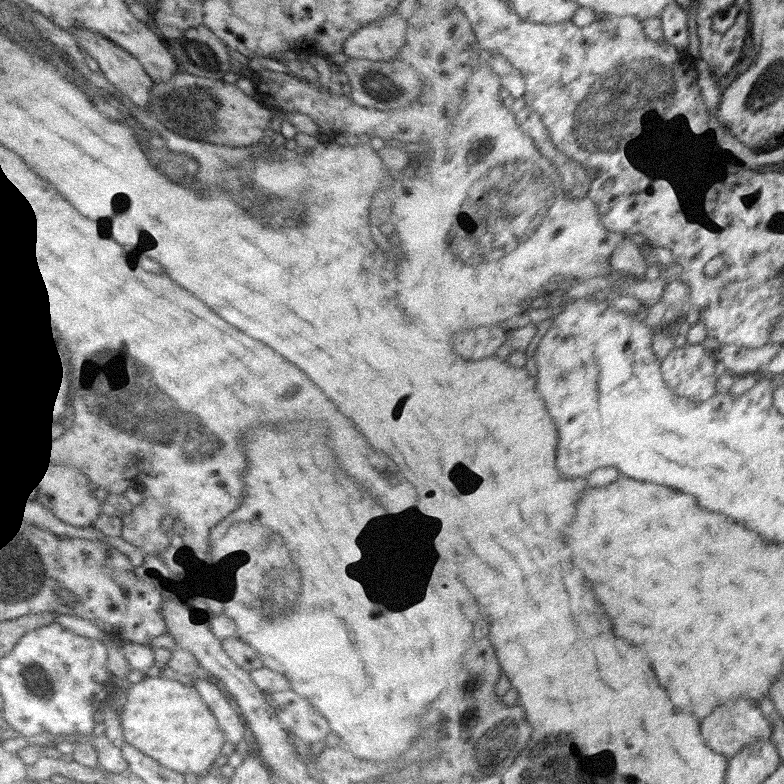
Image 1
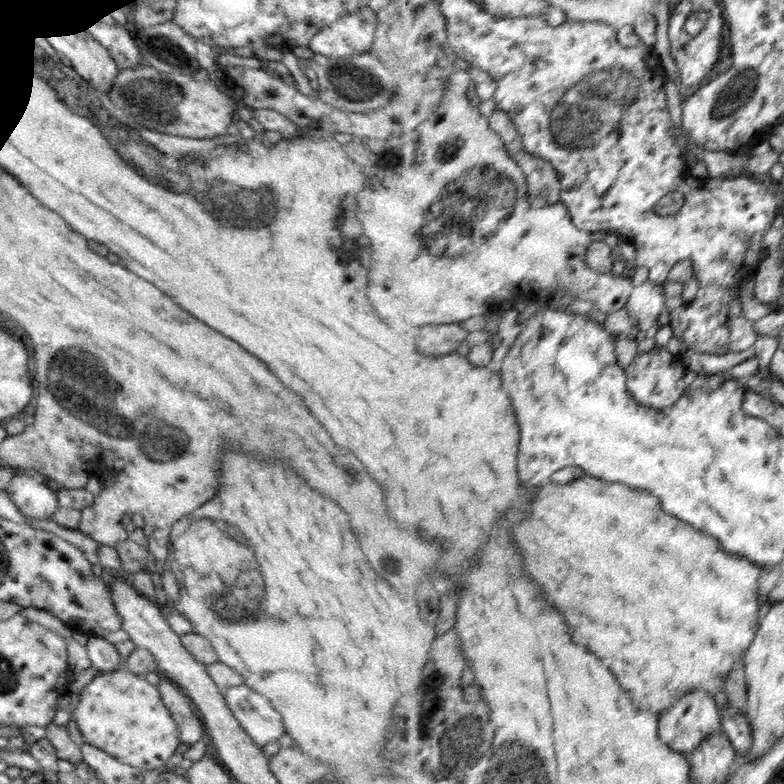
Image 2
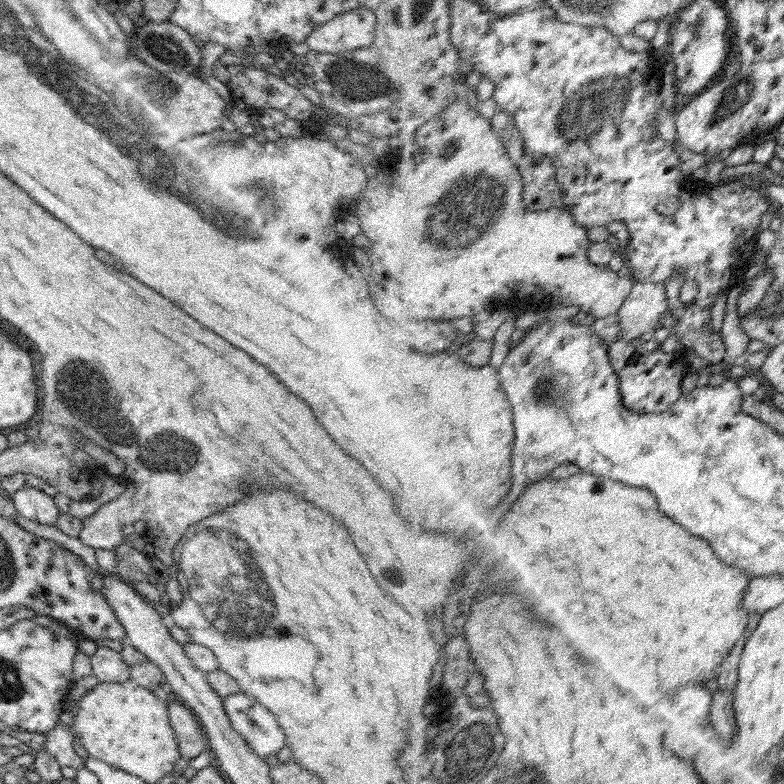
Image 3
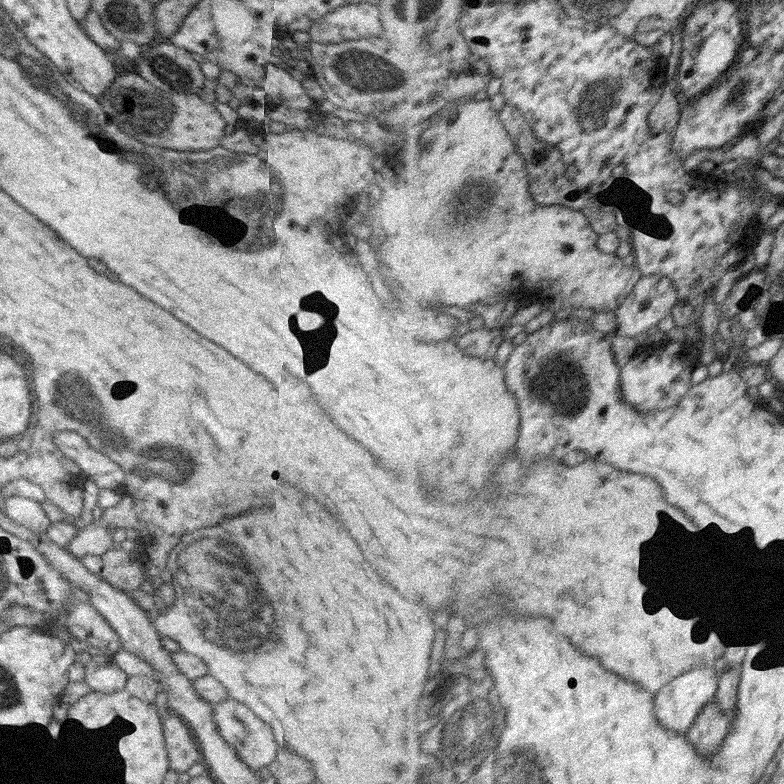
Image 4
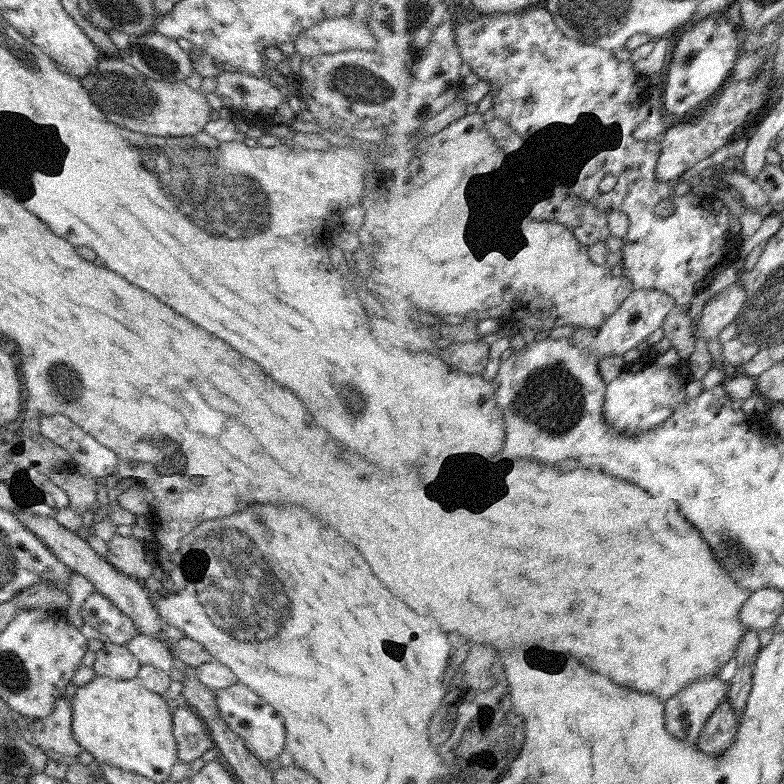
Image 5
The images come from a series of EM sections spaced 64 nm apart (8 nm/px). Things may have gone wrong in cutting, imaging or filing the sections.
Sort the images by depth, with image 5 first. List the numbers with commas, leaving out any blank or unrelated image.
5, 4, 3, 2, 1

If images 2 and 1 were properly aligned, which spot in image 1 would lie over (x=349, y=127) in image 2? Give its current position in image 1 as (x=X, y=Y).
(x=379, y=130)

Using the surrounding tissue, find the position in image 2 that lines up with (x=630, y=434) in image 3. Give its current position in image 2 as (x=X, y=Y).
(x=634, y=433)

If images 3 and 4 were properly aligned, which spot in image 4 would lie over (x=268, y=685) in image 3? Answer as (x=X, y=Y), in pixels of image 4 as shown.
(x=263, y=693)

